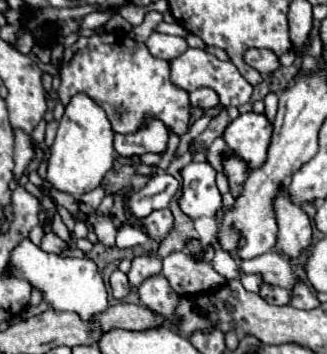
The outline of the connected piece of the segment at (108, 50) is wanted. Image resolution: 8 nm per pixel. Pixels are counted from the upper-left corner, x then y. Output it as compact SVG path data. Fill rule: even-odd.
M108 32L80 36L78 42L64 48L58 88L62 106L66 106L76 92L92 96L92 100L104 108L112 132L136 132L148 116L156 116L156 120L164 122L164 126L176 136L186 134L190 128L188 92L170 82L170 64L154 58L146 44L130 36L114 36Z

